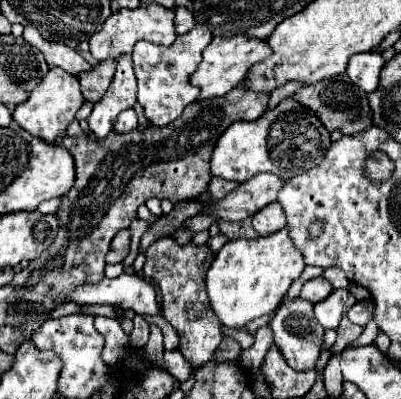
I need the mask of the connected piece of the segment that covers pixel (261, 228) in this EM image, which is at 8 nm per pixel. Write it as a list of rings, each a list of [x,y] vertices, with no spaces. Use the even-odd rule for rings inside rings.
[[[277,201],[269,203],[265,209],[261,209],[259,213],[253,215],[253,229],[261,237],[277,233],[283,227],[285,227],[285,213]]]

